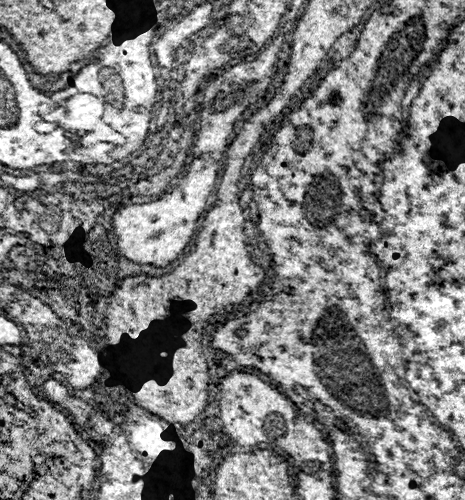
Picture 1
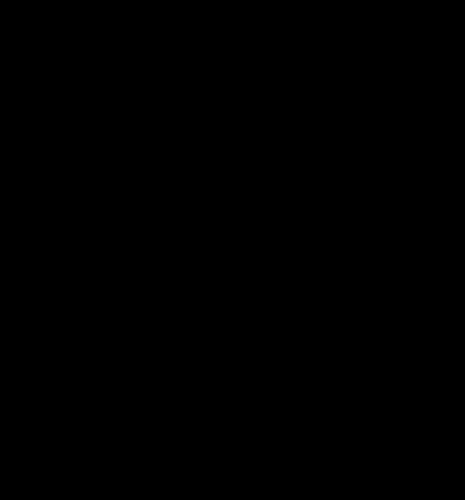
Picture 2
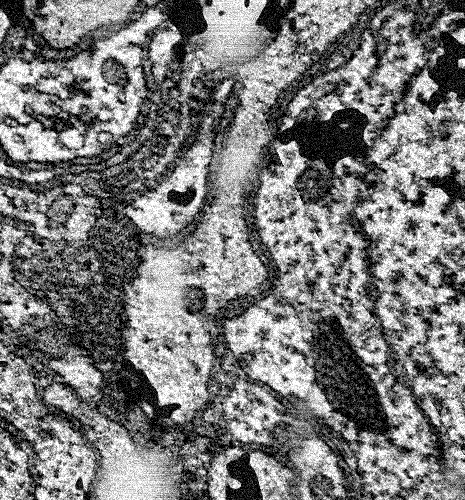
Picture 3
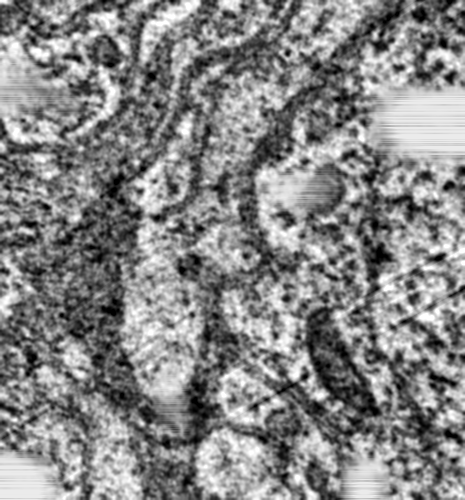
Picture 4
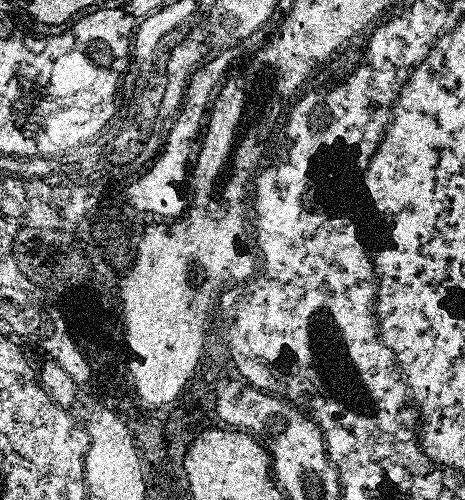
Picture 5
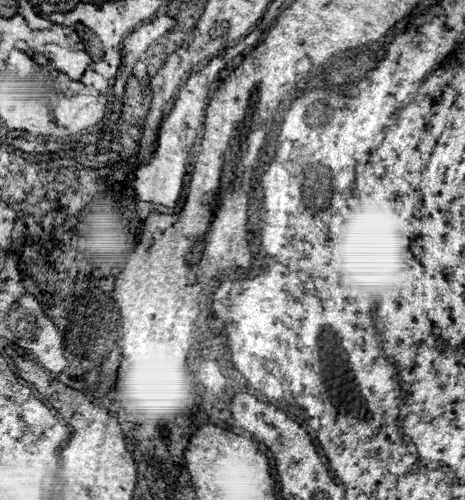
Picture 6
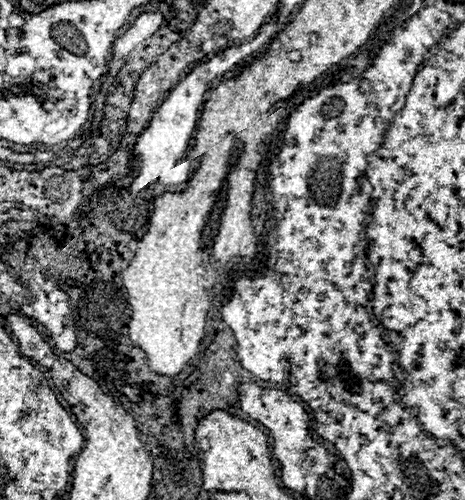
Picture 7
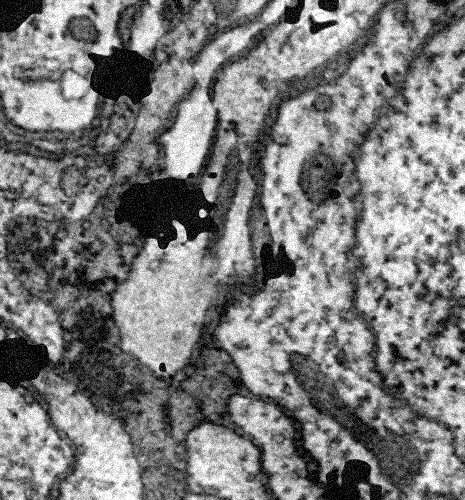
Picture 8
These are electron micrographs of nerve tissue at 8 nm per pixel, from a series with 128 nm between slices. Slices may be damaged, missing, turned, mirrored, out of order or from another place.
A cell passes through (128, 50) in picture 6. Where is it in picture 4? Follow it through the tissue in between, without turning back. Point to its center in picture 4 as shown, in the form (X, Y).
(154, 28)

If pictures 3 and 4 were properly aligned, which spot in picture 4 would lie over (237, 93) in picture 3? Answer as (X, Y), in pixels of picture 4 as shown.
(232, 85)

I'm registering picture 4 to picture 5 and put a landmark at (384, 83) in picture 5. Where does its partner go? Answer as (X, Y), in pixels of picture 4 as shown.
(380, 91)

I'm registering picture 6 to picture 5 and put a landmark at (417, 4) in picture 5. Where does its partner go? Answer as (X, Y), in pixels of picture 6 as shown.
(436, 16)

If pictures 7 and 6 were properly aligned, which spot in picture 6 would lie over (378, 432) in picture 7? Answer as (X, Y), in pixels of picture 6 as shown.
(368, 448)

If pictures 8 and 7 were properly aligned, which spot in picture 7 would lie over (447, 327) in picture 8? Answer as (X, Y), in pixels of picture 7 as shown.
(462, 332)

